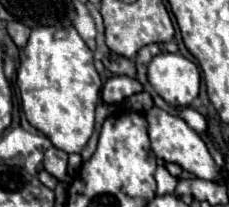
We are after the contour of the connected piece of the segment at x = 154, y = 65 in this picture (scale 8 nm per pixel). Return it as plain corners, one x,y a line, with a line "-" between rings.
160,53
148,65
152,89
174,107
188,107
200,91
200,69
180,53

